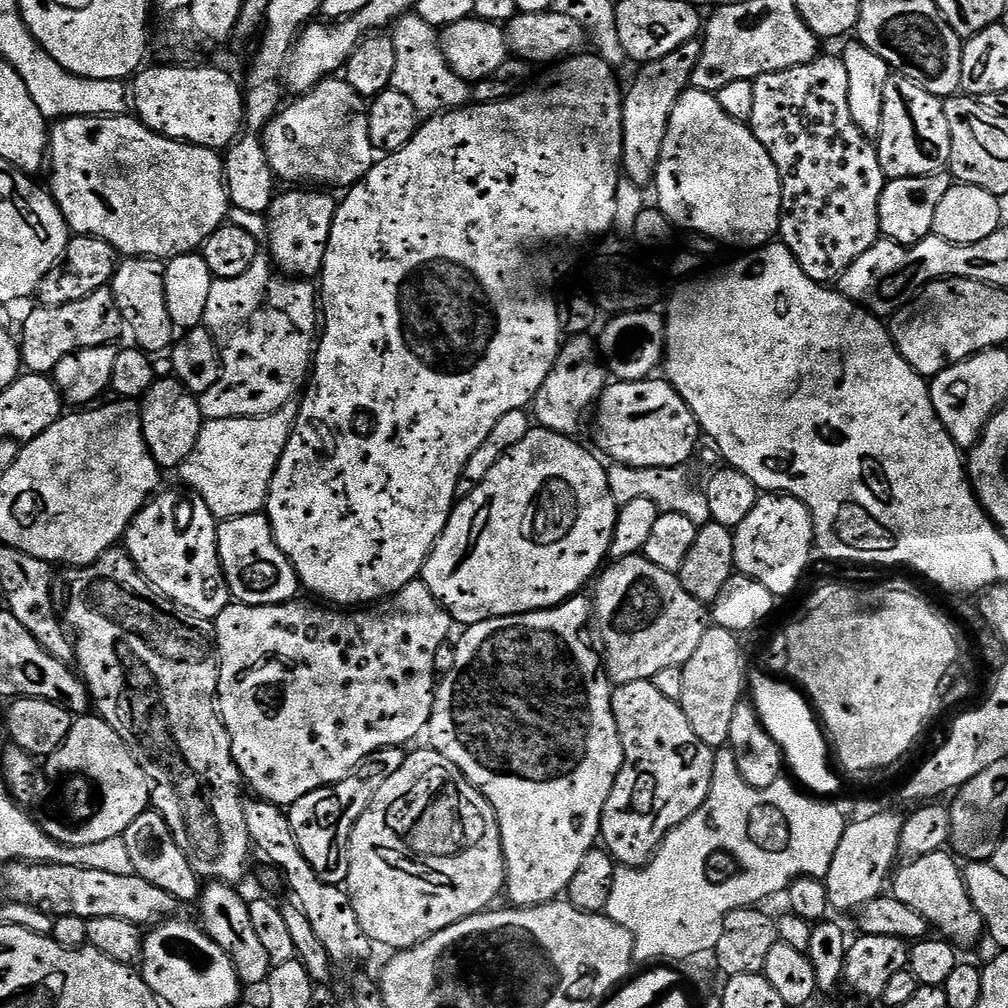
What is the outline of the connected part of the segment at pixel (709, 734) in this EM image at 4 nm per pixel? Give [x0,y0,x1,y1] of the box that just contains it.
[680,626,746,750]

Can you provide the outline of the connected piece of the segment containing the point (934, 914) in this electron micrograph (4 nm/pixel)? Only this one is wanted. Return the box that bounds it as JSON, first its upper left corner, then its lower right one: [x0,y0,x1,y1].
[890,850,985,950]

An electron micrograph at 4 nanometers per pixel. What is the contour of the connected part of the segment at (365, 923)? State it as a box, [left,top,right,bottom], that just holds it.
[346,746,505,950]

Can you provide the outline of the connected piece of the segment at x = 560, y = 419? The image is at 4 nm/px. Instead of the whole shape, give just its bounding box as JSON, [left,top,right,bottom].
[534,335,610,437]

